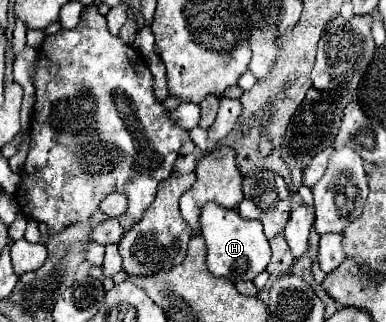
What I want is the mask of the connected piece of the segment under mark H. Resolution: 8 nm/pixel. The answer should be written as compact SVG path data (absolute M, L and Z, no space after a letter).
M206 203L200 211L200 233L206 239L206 267L214 277L226 277L232 283L252 281L266 269L270 259L270 243L258 221L242 219L236 209Z

